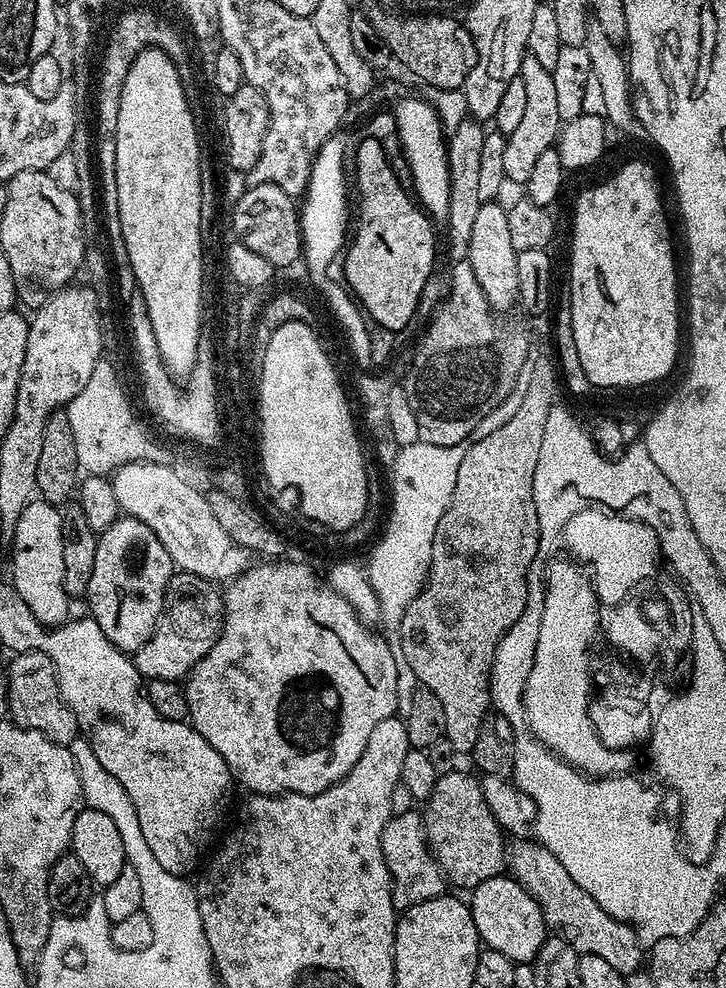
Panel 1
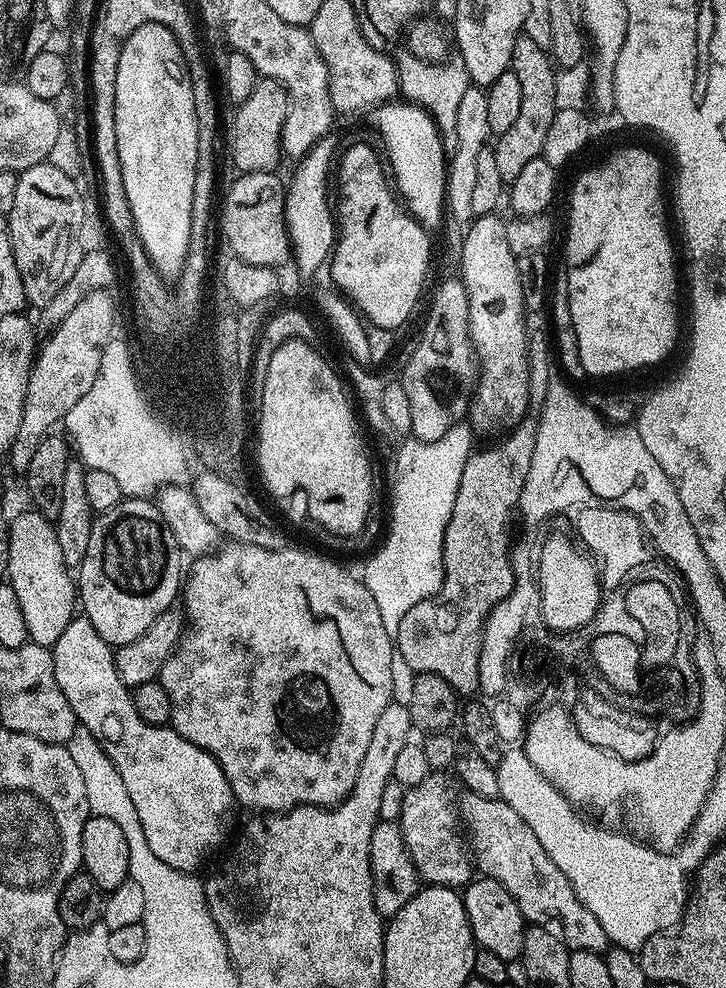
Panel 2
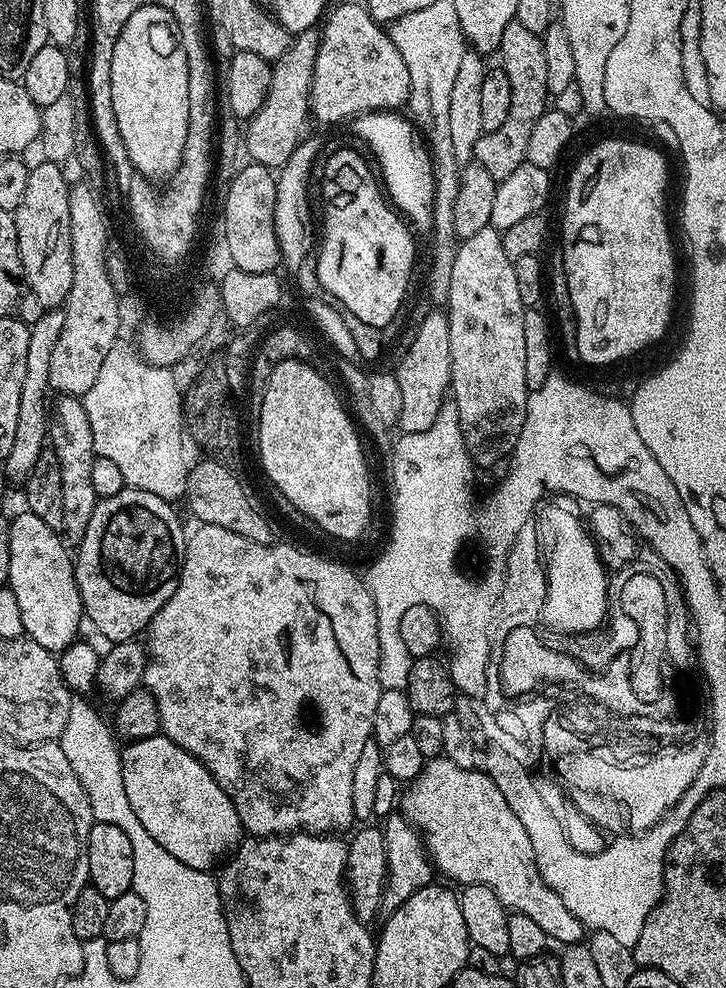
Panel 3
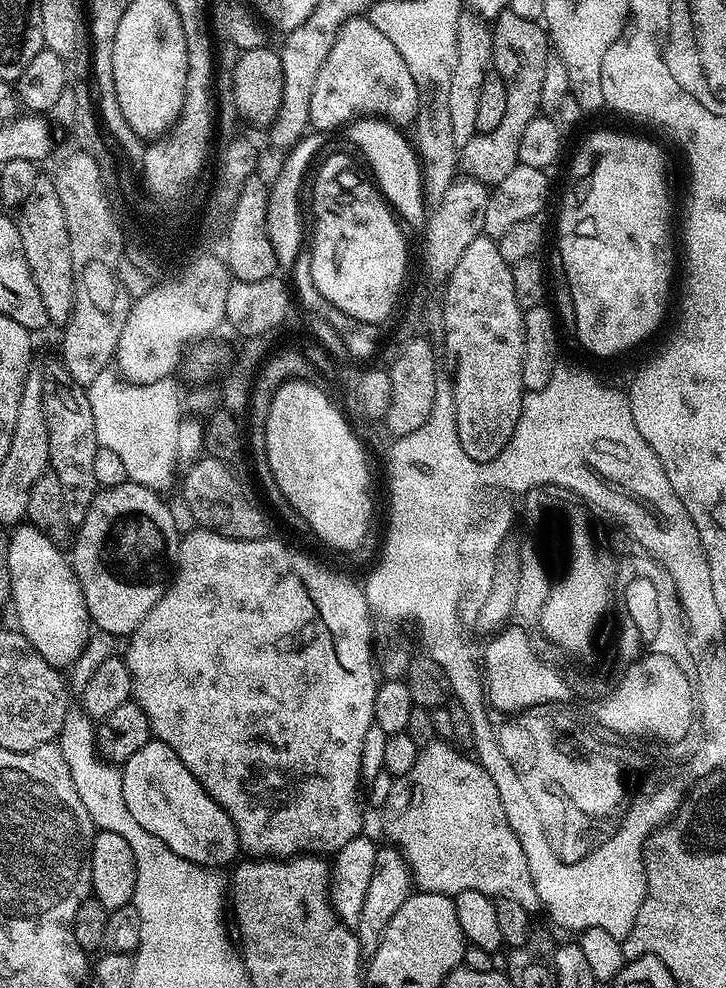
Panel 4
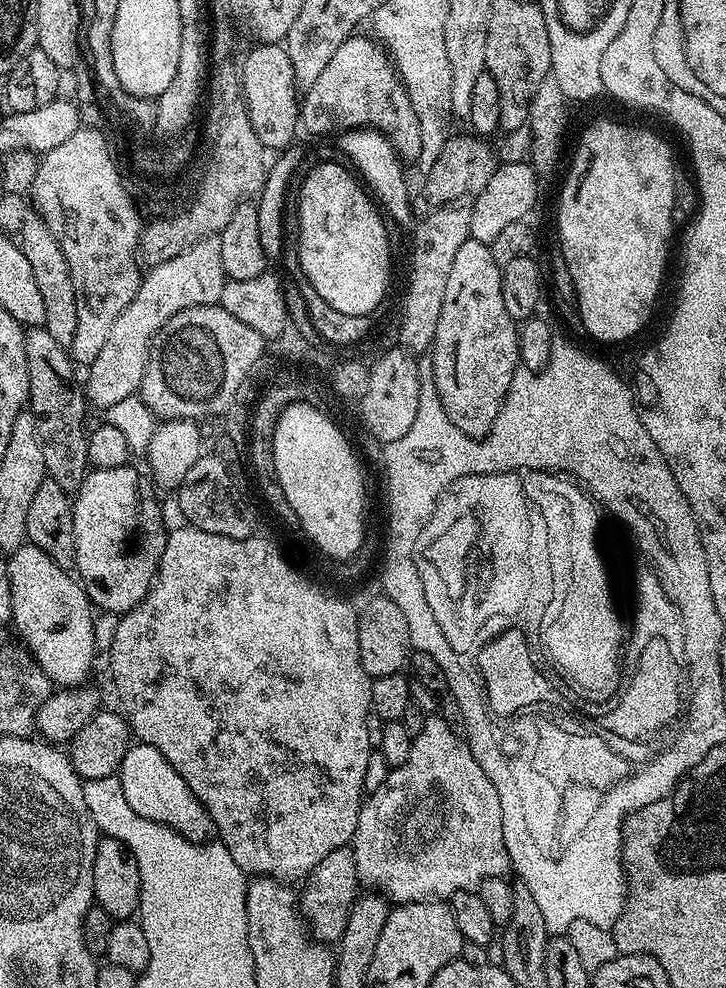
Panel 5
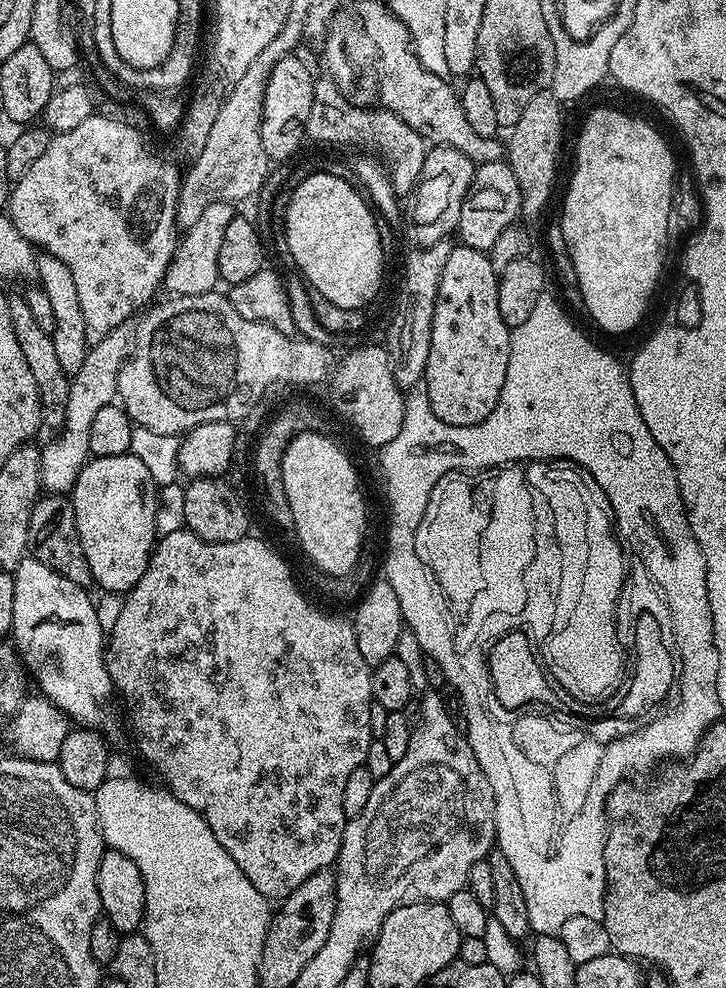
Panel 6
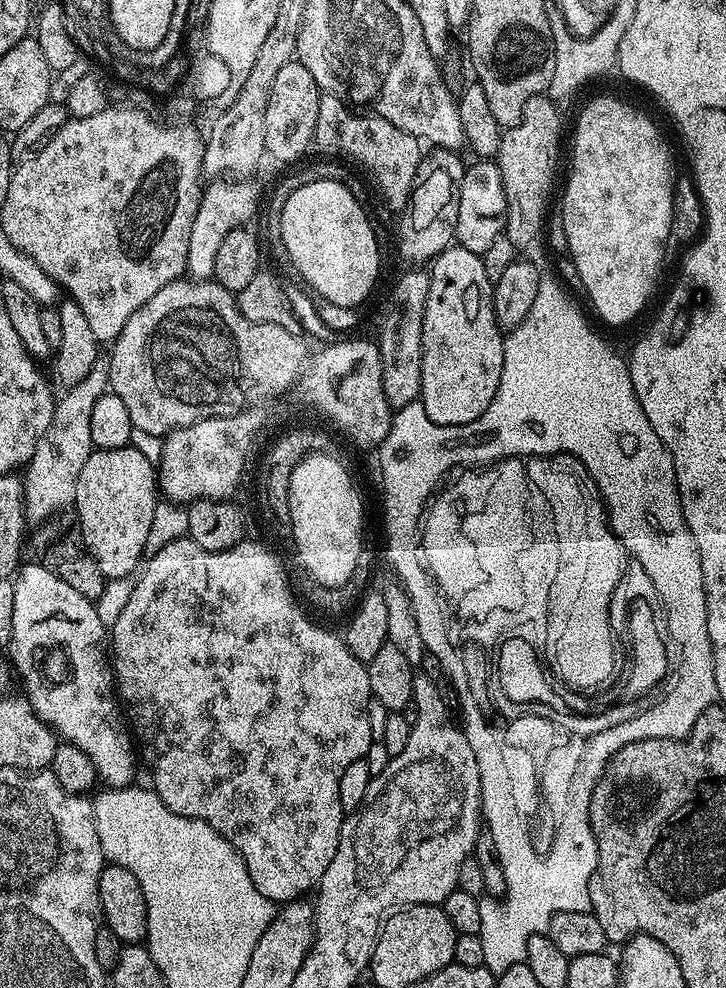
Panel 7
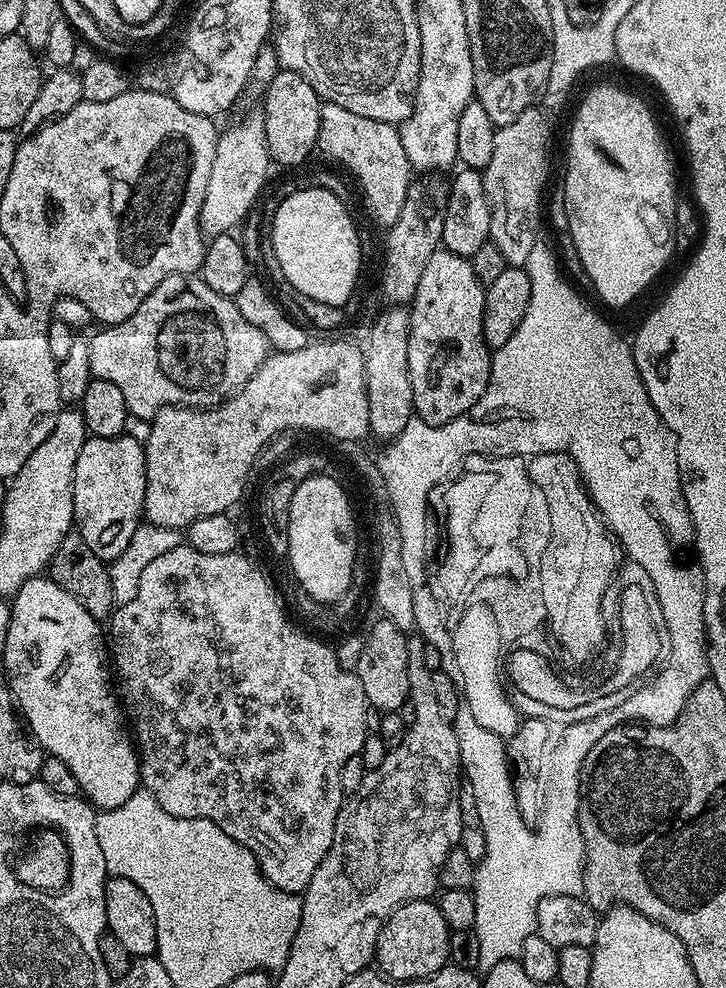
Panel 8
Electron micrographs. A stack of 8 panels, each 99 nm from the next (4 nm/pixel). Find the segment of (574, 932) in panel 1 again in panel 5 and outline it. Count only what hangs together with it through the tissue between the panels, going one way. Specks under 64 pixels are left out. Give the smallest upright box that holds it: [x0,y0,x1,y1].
[350,715,510,904]

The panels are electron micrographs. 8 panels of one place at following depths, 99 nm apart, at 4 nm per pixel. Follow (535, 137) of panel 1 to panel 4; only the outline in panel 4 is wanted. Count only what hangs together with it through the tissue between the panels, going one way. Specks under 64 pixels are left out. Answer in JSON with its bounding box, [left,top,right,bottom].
[459,10,550,186]

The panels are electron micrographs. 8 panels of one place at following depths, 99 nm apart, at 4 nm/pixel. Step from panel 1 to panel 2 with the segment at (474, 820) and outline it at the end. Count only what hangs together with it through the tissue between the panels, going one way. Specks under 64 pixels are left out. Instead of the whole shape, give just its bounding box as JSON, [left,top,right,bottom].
[399,774,474,889]

